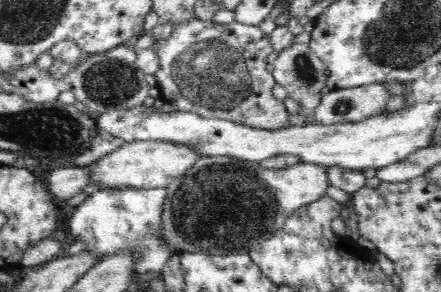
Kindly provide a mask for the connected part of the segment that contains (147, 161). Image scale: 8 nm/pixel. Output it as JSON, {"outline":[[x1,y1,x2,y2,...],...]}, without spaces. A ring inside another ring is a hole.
{"outline":[[134,140,92,162,91,179,105,188,166,188,172,180,183,176,201,157,205,156,188,144,170,140]]}

